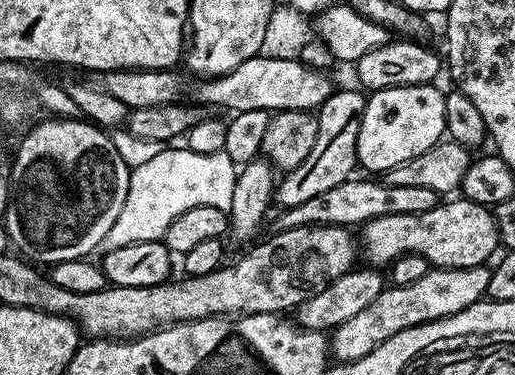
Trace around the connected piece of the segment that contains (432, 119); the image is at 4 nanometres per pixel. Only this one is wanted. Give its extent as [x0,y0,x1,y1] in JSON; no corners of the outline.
[357,84,446,171]

